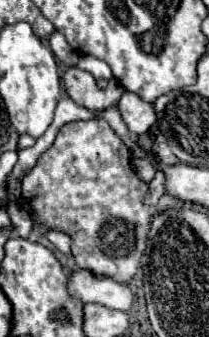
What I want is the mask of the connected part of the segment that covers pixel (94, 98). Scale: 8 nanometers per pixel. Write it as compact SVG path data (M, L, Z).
M77 66L63 70L61 84L63 84L67 96L75 104L79 104L87 110L105 110L111 104L115 104L121 98L121 94L125 92L117 80L109 80L107 88L99 90L95 84L95 78L89 72L79 70Z

